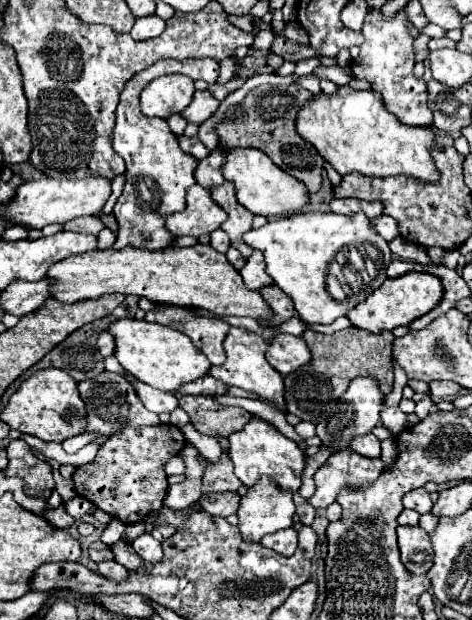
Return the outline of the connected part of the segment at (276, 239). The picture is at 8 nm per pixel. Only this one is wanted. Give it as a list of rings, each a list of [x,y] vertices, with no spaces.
[[[318,211],[296,213],[282,219],[270,219],[260,229],[250,229],[244,235],[244,243],[264,253],[268,275],[286,295],[290,295],[300,319],[306,323],[332,323],[338,317],[338,311],[342,311],[342,301],[336,301],[326,291],[328,265],[344,245],[360,245],[364,241],[374,245],[384,241],[372,229],[370,219],[364,213],[354,213],[348,217]]]

